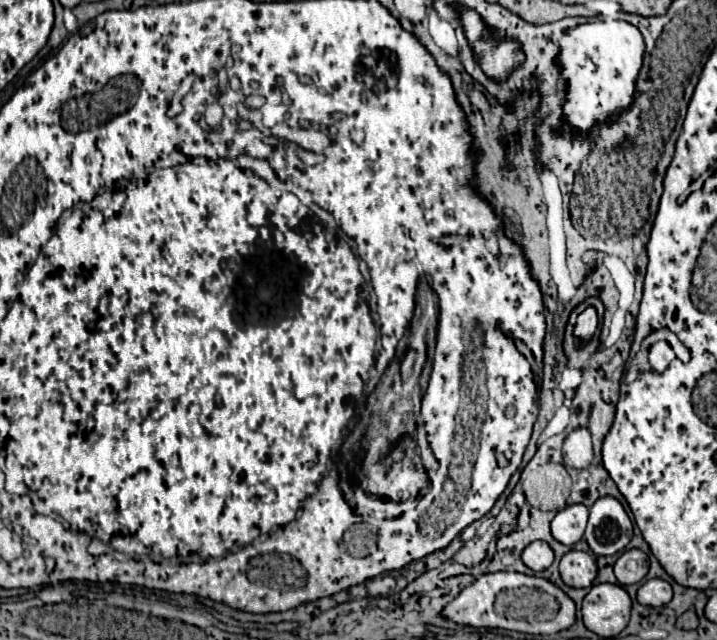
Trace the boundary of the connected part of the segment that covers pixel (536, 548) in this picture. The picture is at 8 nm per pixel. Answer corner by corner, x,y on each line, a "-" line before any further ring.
541,540
531,542
523,552
523,562
535,572
549,568
553,564
553,558
555,556
553,556
551,546
547,542
541,542

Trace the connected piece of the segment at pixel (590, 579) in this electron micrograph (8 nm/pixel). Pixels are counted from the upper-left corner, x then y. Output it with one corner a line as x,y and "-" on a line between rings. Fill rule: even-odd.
571,550
561,558
559,572
567,586
591,588
599,574
599,566
597,566
597,560
593,554

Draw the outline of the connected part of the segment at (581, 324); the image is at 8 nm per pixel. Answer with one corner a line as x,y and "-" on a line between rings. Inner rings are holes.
587,308
583,314
579,314
577,318
577,326
575,326
575,334
581,340
589,340
593,336
597,328
597,312
593,308

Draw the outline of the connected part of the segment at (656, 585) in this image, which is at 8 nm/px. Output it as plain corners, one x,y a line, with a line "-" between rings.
661,578
647,580
639,590
637,590
637,602
643,606
665,606
673,598
671,584

